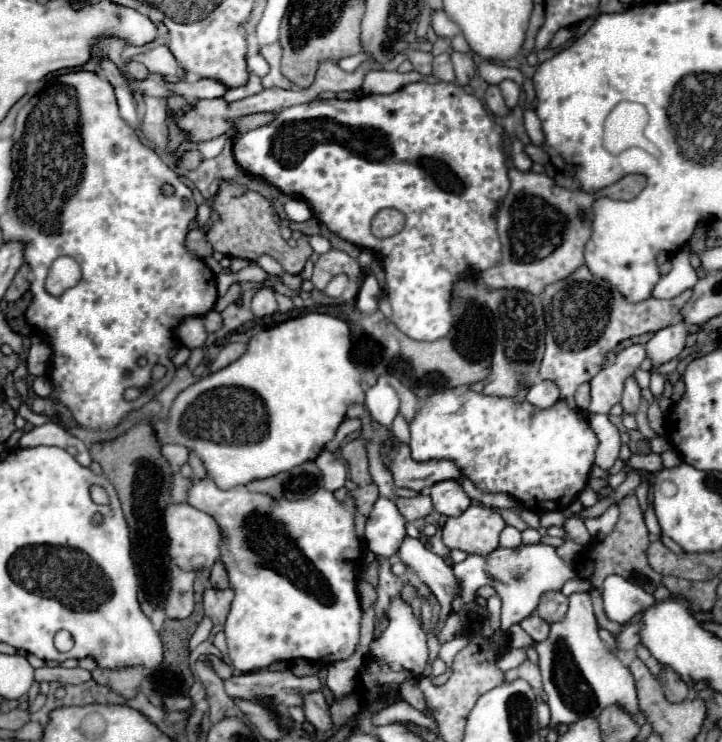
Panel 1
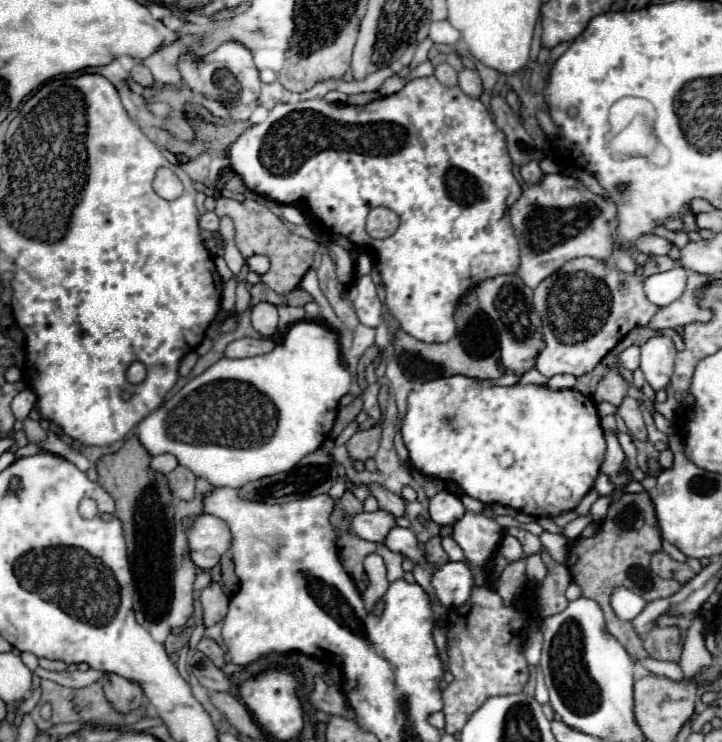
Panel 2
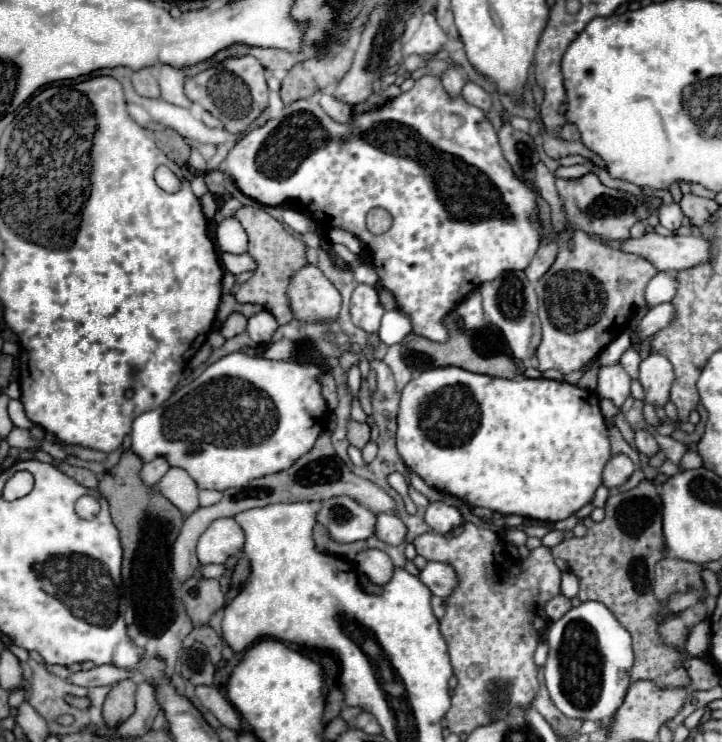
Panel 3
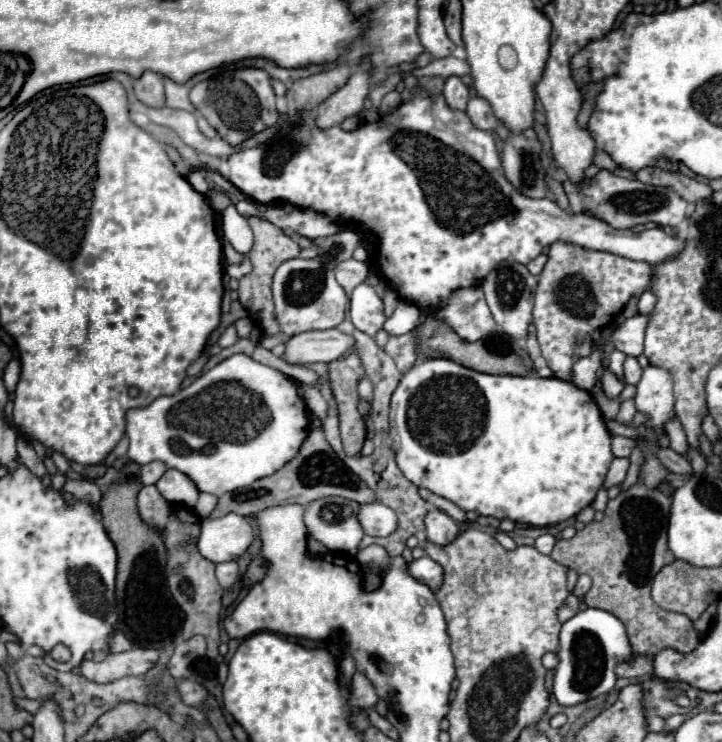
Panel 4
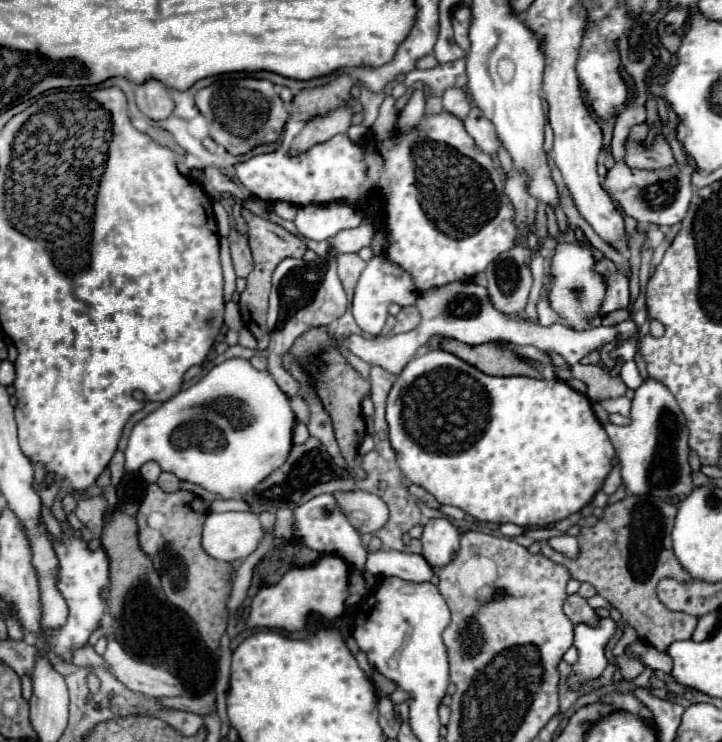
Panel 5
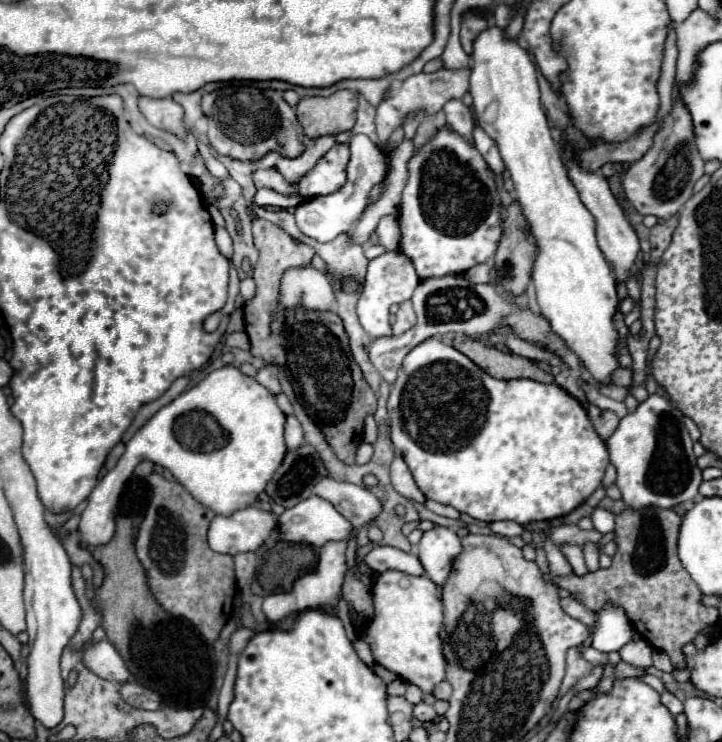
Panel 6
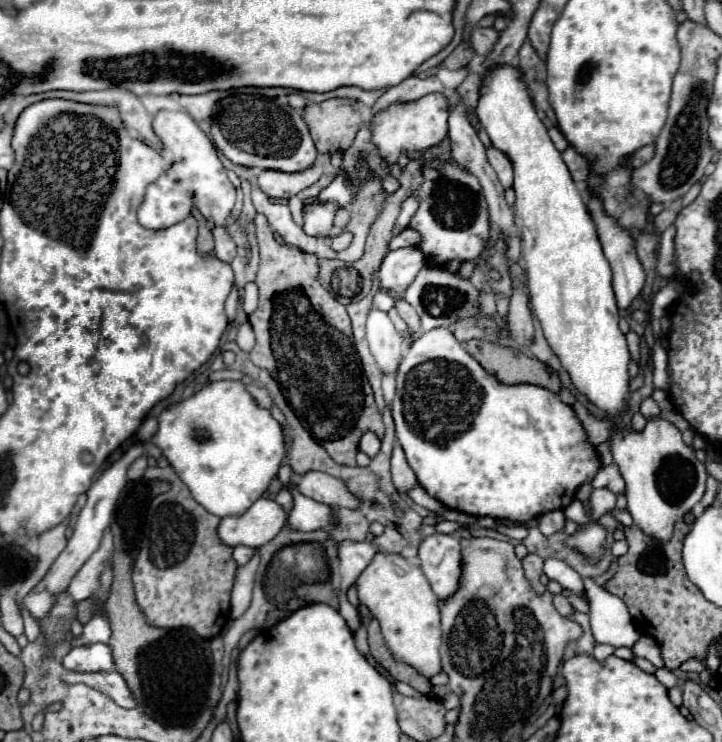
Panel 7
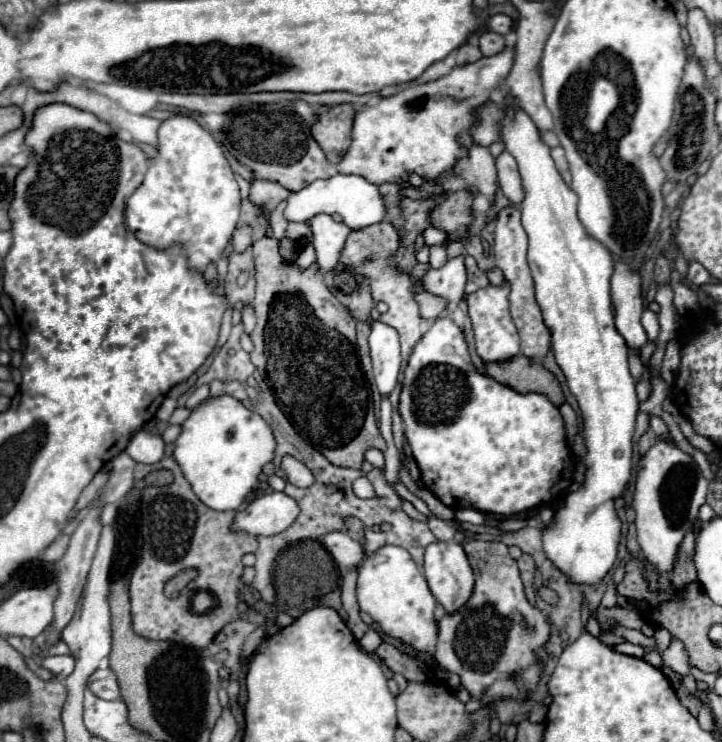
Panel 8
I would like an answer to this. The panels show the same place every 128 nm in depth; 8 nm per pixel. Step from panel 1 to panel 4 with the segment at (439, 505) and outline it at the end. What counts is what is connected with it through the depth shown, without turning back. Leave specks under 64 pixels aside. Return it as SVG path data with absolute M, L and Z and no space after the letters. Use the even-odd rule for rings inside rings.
M432 508L426 514L426 536L430 542L436 542L438 546L444 546L452 542L452 538L458 536L458 524L442 510Z

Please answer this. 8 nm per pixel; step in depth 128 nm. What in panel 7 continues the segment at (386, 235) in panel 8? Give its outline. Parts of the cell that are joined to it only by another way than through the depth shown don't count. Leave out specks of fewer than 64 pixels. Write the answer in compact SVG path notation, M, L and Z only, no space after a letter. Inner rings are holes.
M398 300L398 302L396 302L396 310L398 310L398 314L402 316L402 320L408 324L410 332L416 332L416 330L420 330L420 318L418 318L416 310L414 310L414 308L412 308L408 302L404 302L404 300Z

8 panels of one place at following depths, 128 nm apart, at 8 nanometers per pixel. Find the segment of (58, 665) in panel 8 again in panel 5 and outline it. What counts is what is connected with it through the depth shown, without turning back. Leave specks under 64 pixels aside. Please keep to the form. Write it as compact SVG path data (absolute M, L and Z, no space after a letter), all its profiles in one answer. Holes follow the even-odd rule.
M108 636L108 648L104 652L104 660L108 662L110 672L134 692L152 698L184 696L184 686L174 674L132 658L118 644L114 636Z

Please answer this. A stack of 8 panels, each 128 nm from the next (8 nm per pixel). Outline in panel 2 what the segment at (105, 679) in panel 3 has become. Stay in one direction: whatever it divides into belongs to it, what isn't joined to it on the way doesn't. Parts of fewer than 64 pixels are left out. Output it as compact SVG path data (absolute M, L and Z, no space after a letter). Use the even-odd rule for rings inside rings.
M36 668L36 674L44 680L52 680L60 686L68 686L68 688L84 688L84 686L90 686L92 682L98 682L102 680L102 672L98 670L86 670L86 672L80 672L80 670L74 670L74 672L48 672L44 668Z

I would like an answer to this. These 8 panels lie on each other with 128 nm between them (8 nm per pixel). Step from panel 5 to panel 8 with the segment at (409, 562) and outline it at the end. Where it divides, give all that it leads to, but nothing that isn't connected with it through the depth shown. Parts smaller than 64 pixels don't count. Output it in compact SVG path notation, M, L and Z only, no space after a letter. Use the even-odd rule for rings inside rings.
M332 532L332 534L326 534L322 538L326 550L332 554L334 562L338 564L338 568L344 572L350 572L350 570L358 570L362 560L364 560L364 546L360 540L352 538L350 534L346 532Z

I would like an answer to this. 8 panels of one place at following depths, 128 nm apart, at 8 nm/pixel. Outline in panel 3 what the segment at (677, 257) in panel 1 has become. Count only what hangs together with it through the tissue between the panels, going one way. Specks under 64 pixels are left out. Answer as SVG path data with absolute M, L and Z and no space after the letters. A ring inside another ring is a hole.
M658 272L646 286L646 302L650 306L672 302L678 290L678 280L674 272Z

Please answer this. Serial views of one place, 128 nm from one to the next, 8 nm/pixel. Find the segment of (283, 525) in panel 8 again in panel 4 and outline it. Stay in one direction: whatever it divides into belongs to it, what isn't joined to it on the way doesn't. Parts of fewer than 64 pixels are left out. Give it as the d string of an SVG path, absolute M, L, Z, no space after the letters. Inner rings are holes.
M226 514L202 522L198 552L210 562L228 562L240 558L252 544L254 532L250 522L238 514Z

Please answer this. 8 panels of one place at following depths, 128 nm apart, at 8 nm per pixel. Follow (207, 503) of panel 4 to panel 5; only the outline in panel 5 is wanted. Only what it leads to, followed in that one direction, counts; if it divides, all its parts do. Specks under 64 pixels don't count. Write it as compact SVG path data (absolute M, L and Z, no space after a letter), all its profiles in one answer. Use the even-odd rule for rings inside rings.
M214 500L208 502L208 512L226 512L226 510L248 510L248 504L242 500Z

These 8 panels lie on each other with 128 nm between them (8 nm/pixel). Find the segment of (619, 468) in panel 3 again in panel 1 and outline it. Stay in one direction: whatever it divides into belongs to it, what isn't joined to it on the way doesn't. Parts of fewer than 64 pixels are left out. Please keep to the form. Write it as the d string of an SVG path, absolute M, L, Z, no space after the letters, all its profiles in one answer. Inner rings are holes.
M594 414L592 420L590 420L590 428L594 430L594 434L598 438L594 464L602 470L608 470L608 468L614 466L618 452L620 452L620 444L622 444L620 432L616 430L616 426L604 414Z

